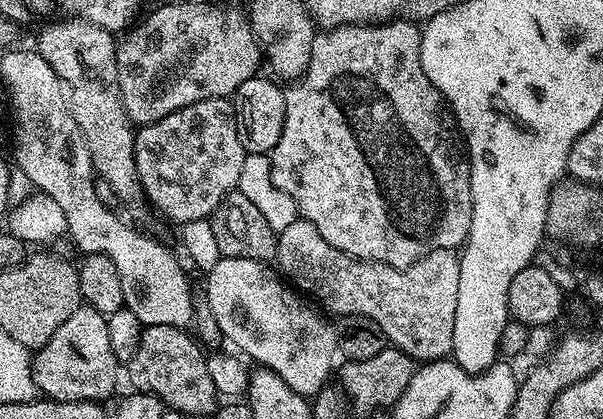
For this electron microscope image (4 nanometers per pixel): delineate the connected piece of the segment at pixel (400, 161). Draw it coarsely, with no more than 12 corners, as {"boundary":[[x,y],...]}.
{"boundary":[[421,28],[318,31],[274,186],[335,250],[469,239],[469,157]]}

